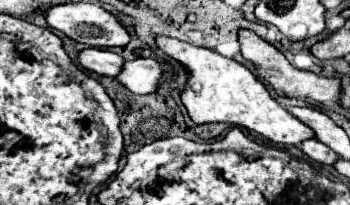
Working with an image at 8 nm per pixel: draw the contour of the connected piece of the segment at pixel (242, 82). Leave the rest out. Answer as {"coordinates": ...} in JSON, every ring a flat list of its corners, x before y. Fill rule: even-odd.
{"coordinates":[[156,37,158,47,172,59,180,61,188,71,190,79,182,93,182,103,188,109,188,115,194,123,228,123,236,127,244,127,248,131,256,131,270,139,272,143,296,147,306,139,316,139,306,123,296,119,290,111,286,111,264,87,264,83,242,63,232,61,212,49,194,47,180,39,172,37]]}

